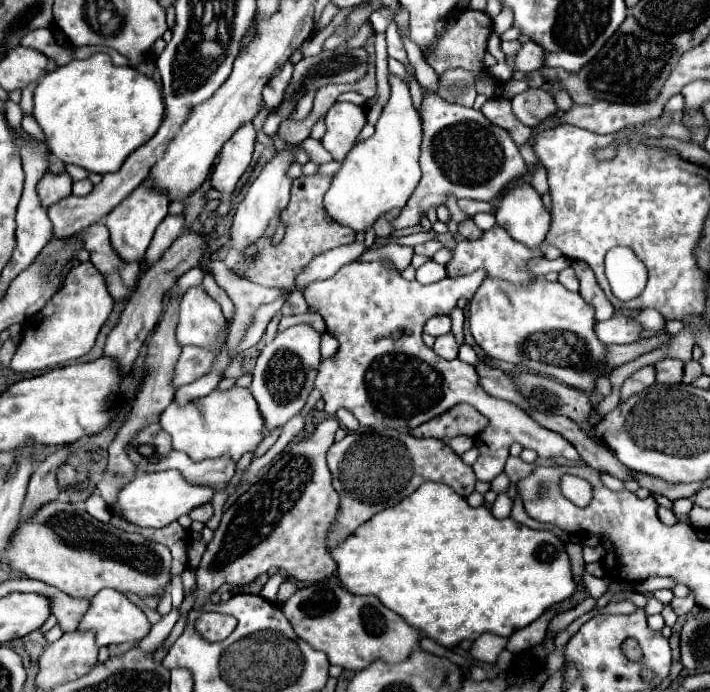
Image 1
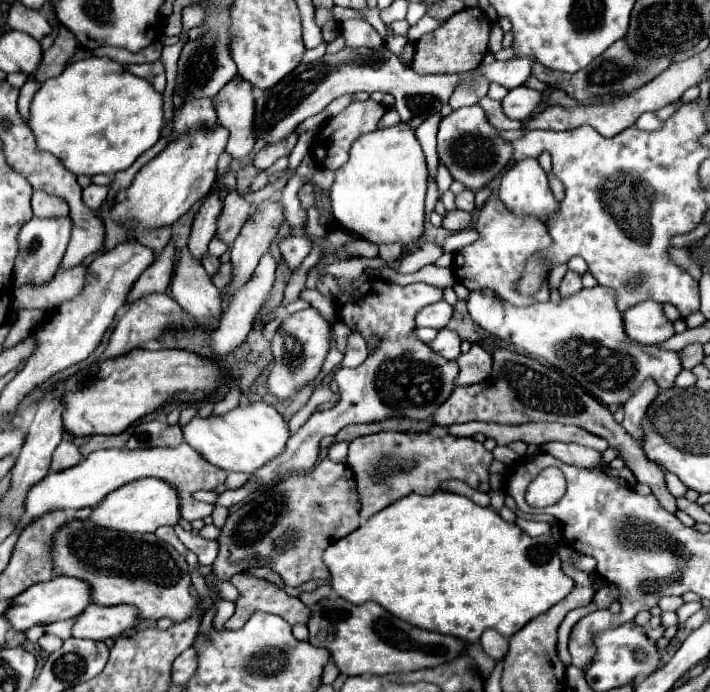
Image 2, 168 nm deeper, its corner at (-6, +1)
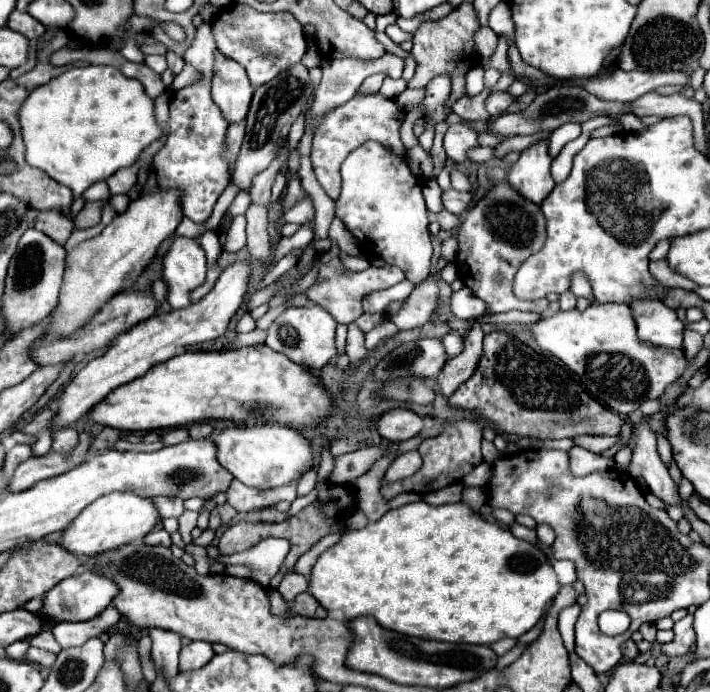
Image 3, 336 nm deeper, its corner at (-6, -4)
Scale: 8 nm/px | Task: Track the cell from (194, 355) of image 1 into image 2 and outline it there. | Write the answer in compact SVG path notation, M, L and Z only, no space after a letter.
M268 250L268 252L264 252L264 256L260 258L258 268L254 270L254 274L252 274L252 278L248 280L248 284L234 292L234 296L232 296L232 300L230 300L230 306L228 306L228 310L224 312L222 320L220 320L220 326L218 326L218 328L214 330L214 334L212 334L210 346L214 348L214 354L216 354L216 356L226 356L228 352L232 352L234 348L238 348L238 346L246 340L248 332L252 330L252 326L254 326L254 322L256 322L258 312L264 308L264 302L266 302L268 296L270 296L270 290L272 290L272 284L274 284L274 270L276 270L276 260L274 260L272 252Z

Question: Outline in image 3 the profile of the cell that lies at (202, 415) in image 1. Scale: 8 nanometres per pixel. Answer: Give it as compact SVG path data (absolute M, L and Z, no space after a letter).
M234 423L212 437L218 463L224 465L236 479L256 489L272 489L298 479L312 467L312 447L296 429L278 423Z

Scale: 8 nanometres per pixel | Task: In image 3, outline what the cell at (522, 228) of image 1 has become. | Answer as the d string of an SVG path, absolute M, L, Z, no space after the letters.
M538 141L534 147L528 147L520 153L520 159L510 169L506 181L524 199L540 205L554 189L554 181L550 177L550 163L552 157L548 155L548 141Z

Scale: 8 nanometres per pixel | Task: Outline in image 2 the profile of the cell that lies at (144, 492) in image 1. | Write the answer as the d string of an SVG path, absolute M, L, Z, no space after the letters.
M158 478L134 480L110 492L88 518L100 528L114 528L116 532L156 532L156 528L174 526L180 520L180 494Z

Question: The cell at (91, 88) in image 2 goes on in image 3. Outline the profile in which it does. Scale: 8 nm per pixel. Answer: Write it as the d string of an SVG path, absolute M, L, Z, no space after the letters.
M86 65L64 71L46 85L36 87L20 107L22 137L26 145L26 163L46 171L58 183L70 187L74 195L82 195L92 183L108 179L122 167L134 165L142 151L162 137L162 127L156 121L154 101L146 95L138 79L124 77L110 65Z

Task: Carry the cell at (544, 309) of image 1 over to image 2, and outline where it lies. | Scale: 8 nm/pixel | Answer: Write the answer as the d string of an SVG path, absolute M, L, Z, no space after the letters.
M582 288L578 294L562 298L560 304L540 302L524 308L498 300L490 290L472 290L466 304L474 322L484 330L502 340L512 340L518 350L532 358L548 360L578 380L586 392L594 394L594 398L606 406L622 406L646 378L652 378L660 390L666 390L682 370L678 352L658 346L640 346L626 336L622 312L616 308L612 288Z

